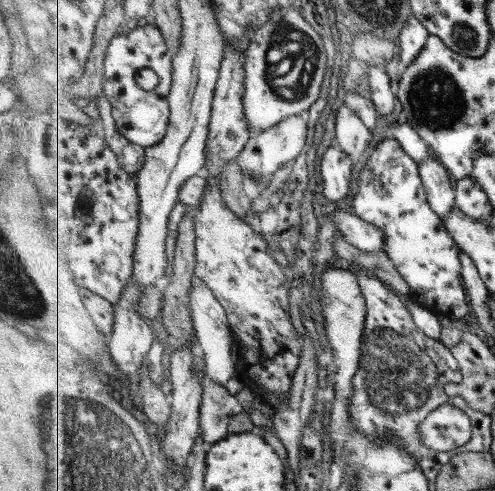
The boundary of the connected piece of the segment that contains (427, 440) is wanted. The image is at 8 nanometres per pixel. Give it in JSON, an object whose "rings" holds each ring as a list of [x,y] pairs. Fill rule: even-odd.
{"rings":[[[452,405],[433,410],[418,431],[426,446],[441,452],[454,451],[467,444],[473,434],[470,416]]]}

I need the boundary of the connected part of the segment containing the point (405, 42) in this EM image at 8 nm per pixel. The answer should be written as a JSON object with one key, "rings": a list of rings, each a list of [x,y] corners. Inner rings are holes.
{"rings":[[[414,14],[411,15],[398,38],[401,68],[413,64],[414,59],[425,48],[429,35],[431,34],[426,26]]]}

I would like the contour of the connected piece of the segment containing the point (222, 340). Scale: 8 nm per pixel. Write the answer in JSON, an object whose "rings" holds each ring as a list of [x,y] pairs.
{"rings":[[[196,275],[193,280],[191,304],[192,314],[194,320],[194,328],[197,330],[196,336],[199,342],[199,347],[203,349],[205,354],[205,377],[213,378],[217,384],[225,386],[231,377],[237,373],[237,364],[231,360],[231,346],[233,346],[233,340],[231,336],[233,330],[230,327],[230,320],[228,314],[224,309],[224,305],[219,302],[219,299],[213,294],[213,291]]]}

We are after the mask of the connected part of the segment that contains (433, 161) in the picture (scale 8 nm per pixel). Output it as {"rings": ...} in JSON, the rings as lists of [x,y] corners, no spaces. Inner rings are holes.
{"rings":[[[429,157],[419,165],[430,205],[441,218],[444,218],[456,205],[455,181],[445,165],[435,157]]]}

